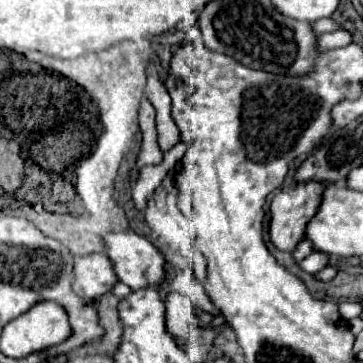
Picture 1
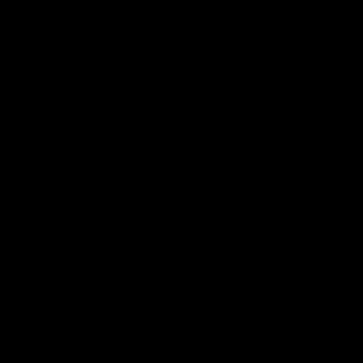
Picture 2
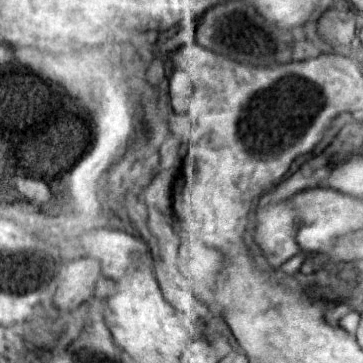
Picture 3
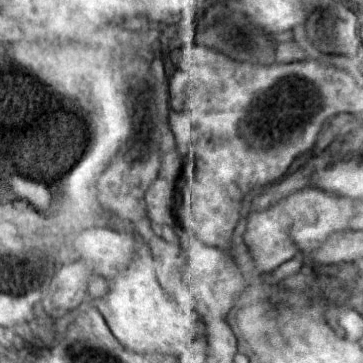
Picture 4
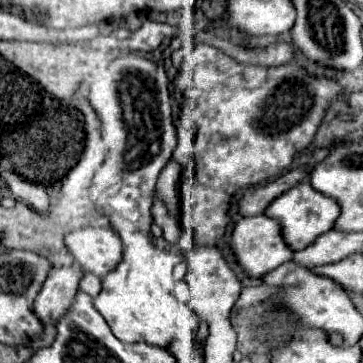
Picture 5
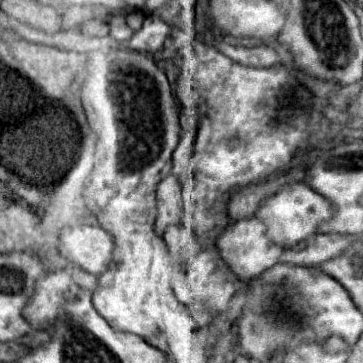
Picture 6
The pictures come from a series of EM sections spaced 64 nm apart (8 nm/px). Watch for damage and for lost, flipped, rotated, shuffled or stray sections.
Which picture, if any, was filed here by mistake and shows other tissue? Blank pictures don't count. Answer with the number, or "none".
none

